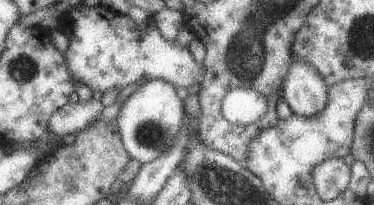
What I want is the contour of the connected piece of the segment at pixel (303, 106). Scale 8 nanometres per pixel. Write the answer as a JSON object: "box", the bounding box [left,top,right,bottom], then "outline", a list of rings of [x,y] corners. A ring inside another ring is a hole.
{"box":[281,60,327,118],"outline":[[[292,60],[282,81],[281,99],[293,114],[308,118],[325,107],[327,88],[321,76],[308,63]]]}

